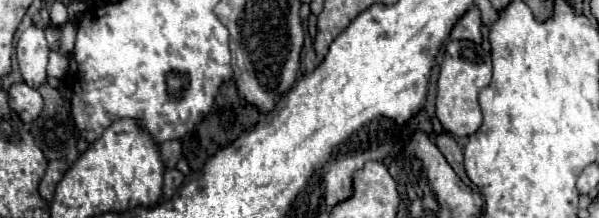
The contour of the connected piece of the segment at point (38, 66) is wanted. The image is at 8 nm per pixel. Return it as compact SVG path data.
M31 25L27 27L19 41L17 41L17 59L19 59L19 67L23 73L23 81L31 87L37 87L41 83L45 83L47 73L47 55L49 55L49 43L45 39L45 31Z

